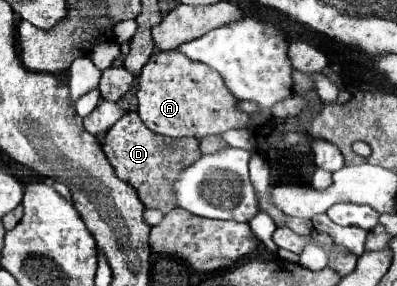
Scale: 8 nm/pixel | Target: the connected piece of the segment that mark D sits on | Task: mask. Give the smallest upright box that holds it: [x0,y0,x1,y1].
[102,111,202,213]

